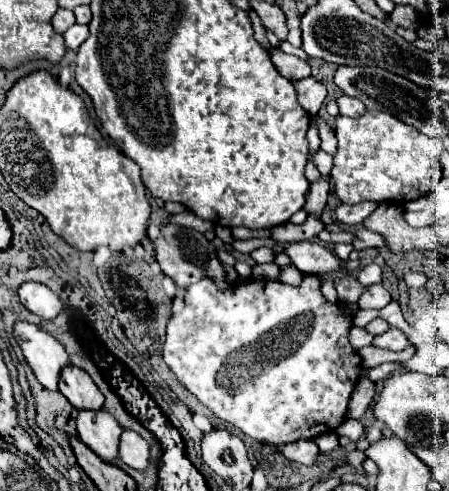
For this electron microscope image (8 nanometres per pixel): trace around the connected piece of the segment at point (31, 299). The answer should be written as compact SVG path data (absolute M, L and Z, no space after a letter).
M23 282L19 286L17 294L21 298L21 304L29 312L37 314L43 320L51 320L51 318L55 318L63 310L63 304L61 304L59 296L53 290L49 290L45 284Z

